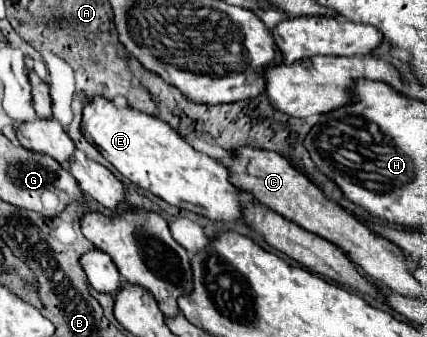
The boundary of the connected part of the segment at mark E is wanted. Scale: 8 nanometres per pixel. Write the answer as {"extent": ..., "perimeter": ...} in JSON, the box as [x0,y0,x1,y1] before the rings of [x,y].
{"extent":[81,97,255,221],"perimeter":[[[95,97],[91,103],[85,105],[83,109],[83,121],[81,121],[81,131],[83,137],[129,181],[133,181],[137,187],[151,191],[153,195],[161,197],[169,205],[175,205],[185,211],[193,211],[197,215],[203,215],[211,221],[243,221],[243,203],[251,201],[255,203],[255,197],[239,187],[235,187],[229,181],[229,169],[219,163],[217,159],[193,149],[169,123],[145,115],[137,109],[117,109],[109,99]]]}

